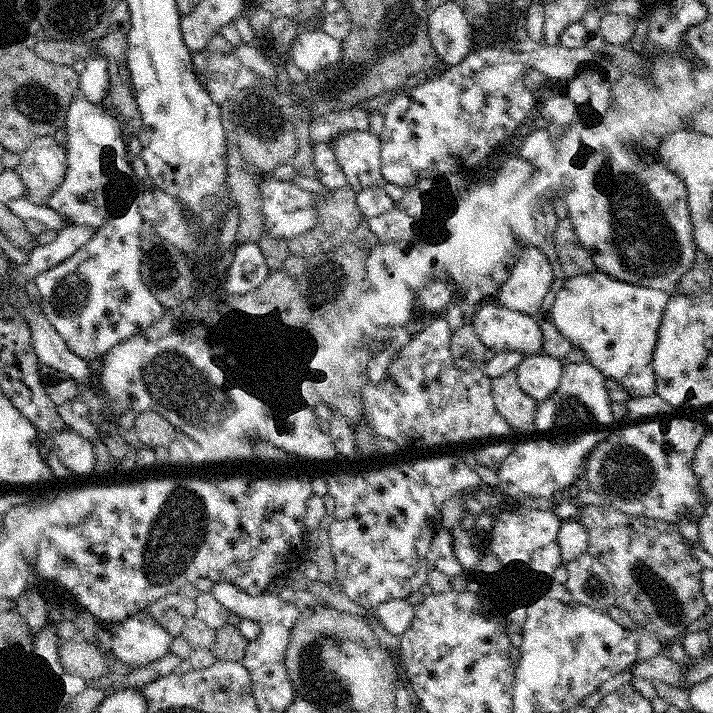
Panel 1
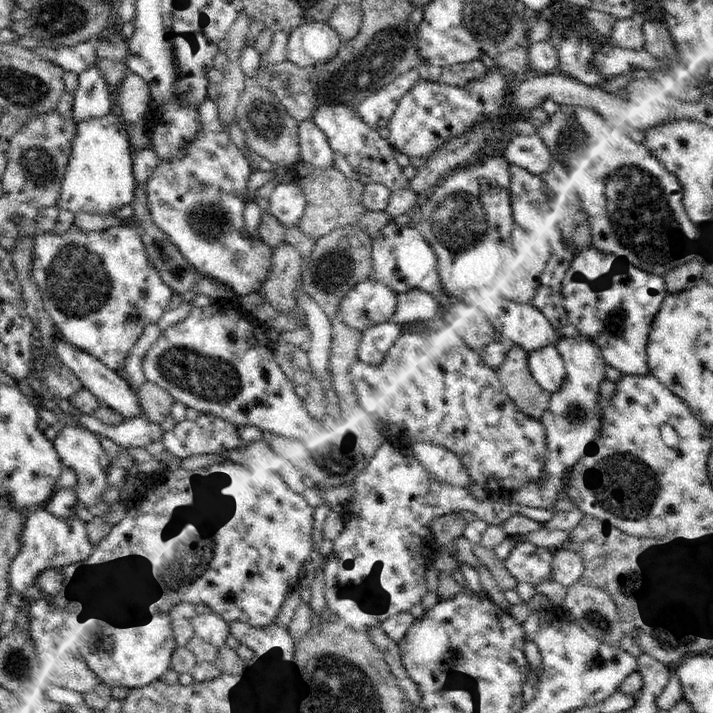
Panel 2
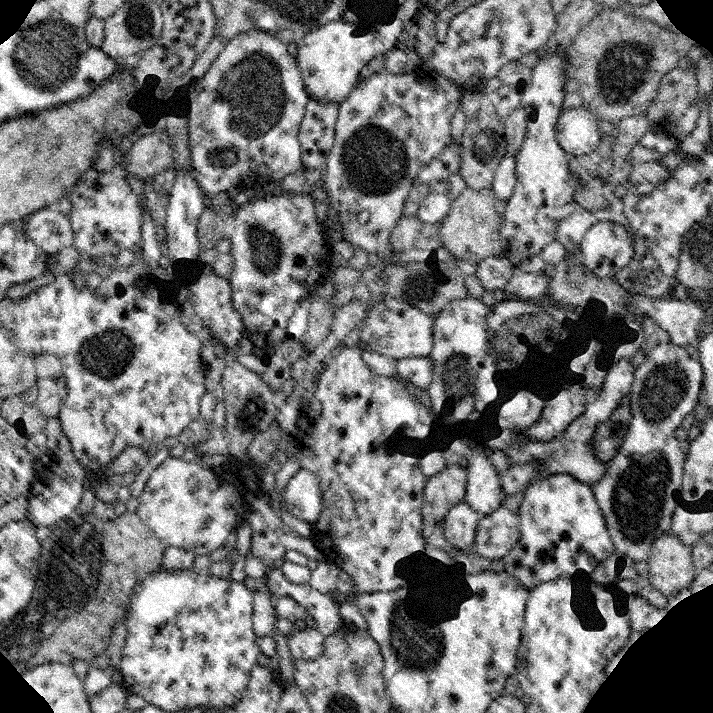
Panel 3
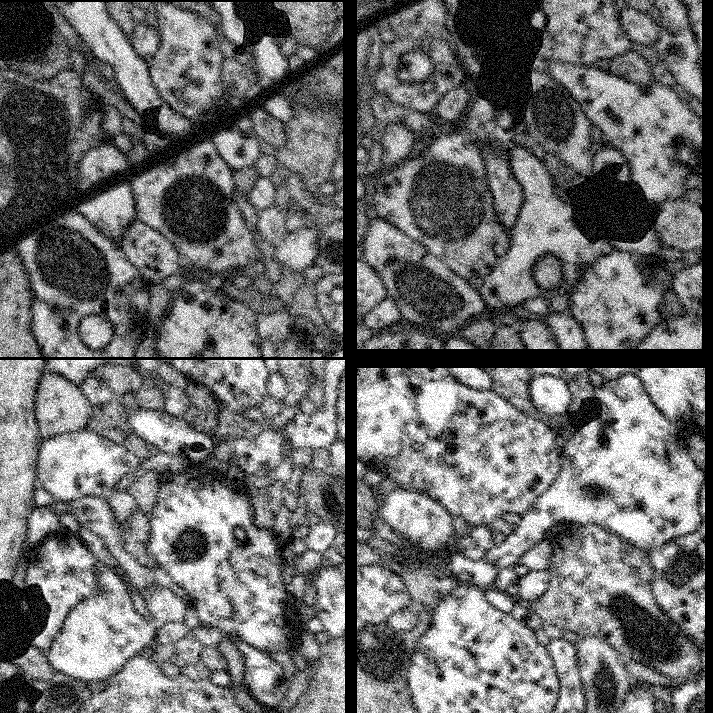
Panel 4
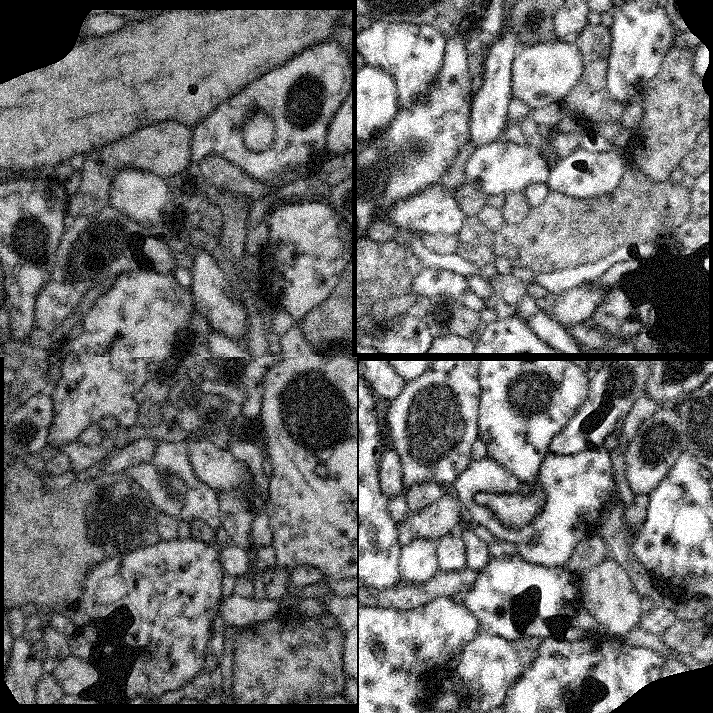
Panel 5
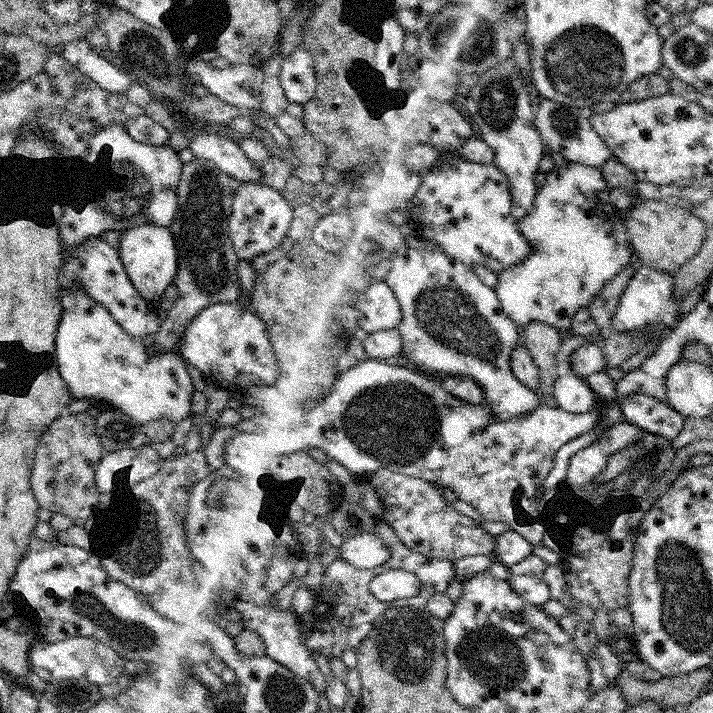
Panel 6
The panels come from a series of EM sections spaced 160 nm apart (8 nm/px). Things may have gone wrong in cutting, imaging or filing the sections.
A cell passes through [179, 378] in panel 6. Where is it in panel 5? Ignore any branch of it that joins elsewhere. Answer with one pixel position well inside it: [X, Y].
[258, 133]

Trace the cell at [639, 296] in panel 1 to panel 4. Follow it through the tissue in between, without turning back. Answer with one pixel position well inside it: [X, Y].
[618, 302]

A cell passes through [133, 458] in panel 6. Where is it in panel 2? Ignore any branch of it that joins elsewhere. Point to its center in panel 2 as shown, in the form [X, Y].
[80, 451]

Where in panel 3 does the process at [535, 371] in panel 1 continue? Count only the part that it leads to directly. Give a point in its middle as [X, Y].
[461, 522]

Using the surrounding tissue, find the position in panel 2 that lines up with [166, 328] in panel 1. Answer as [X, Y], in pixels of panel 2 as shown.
[164, 315]

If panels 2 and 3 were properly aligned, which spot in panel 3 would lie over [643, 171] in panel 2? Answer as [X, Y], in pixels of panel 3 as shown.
[675, 463]

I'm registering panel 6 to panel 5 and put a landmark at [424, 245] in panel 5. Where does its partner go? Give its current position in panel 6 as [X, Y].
[291, 249]

